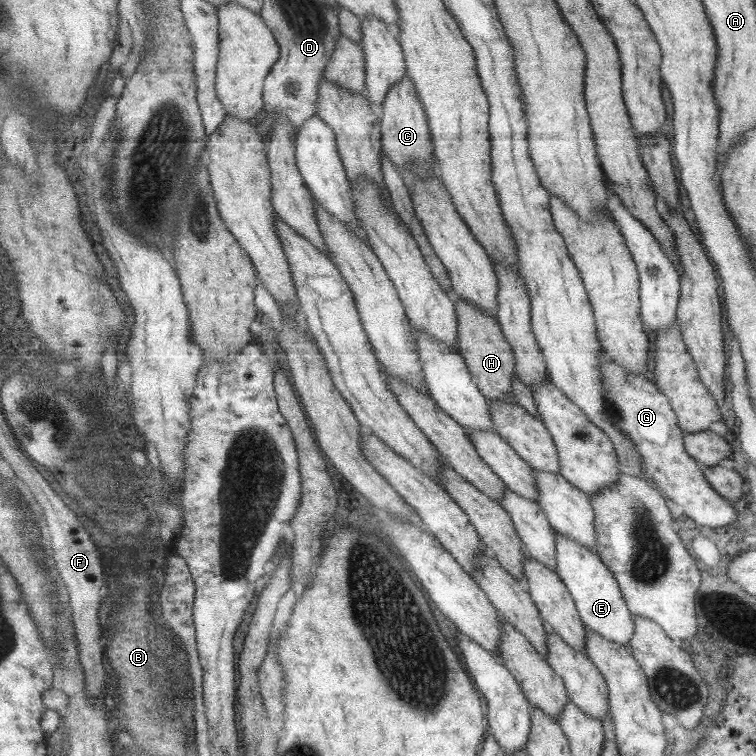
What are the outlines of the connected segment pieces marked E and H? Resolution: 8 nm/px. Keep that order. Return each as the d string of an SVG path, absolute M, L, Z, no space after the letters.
M558 530L556 533L556 572L562 582L567 586L582 622L589 630L594 630L602 638L627 646L630 638L634 636L634 618L628 609L622 596L618 581L614 573L600 560L596 553L587 550L586 546L578 544L570 536L562 536Z
M460 296L454 299L456 317L458 317L459 354L465 358L468 370L476 381L481 393L494 402L510 402L514 405L516 399L512 395L512 376L515 374L516 361L512 347L506 340L495 317L484 314L472 302L462 300Z

